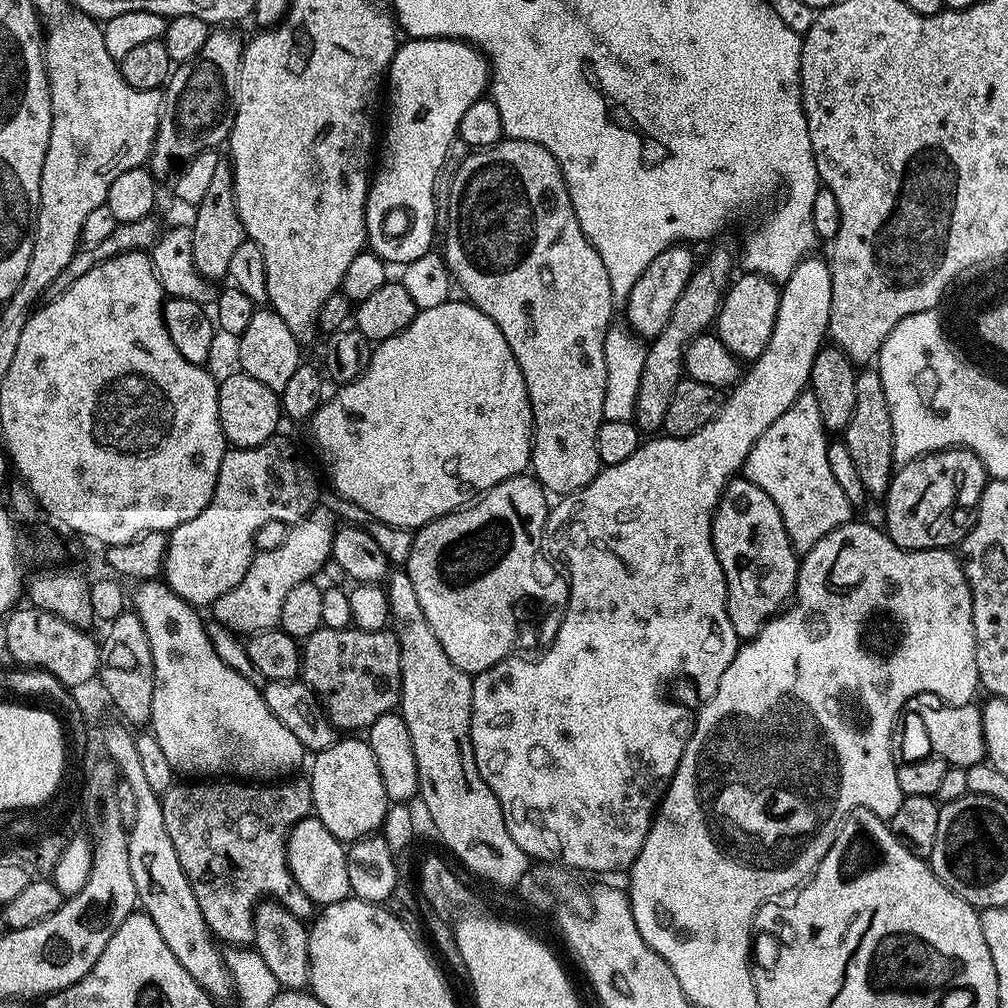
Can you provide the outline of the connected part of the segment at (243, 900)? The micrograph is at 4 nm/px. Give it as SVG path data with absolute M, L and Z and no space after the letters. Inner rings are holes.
M232 778L184 782L188 784L173 782L160 796L162 818L166 821L170 842L174 842L174 854L178 854L178 862L182 862L182 870L192 884L194 898L198 898L202 918L217 941L226 940L230 946L251 945L256 938L256 906L265 898L277 900L295 916L308 918L313 915L312 899L304 893L302 886L298 886L288 865L290 834L294 826L313 811L311 783L307 779L296 779L288 778L280 783L237 782Z

